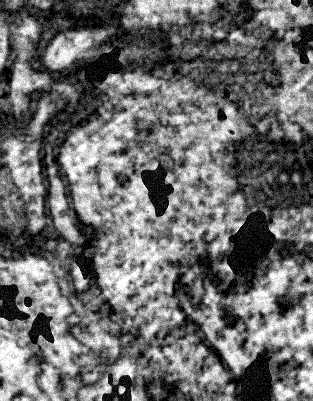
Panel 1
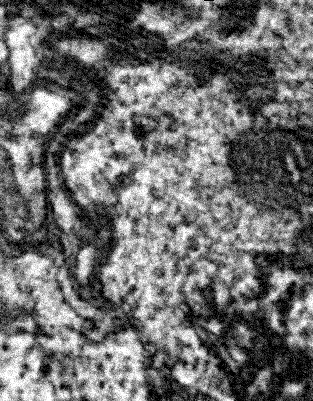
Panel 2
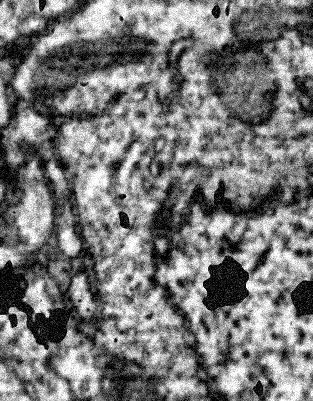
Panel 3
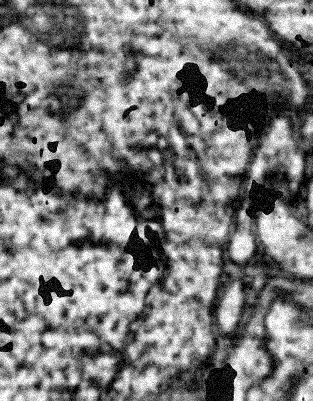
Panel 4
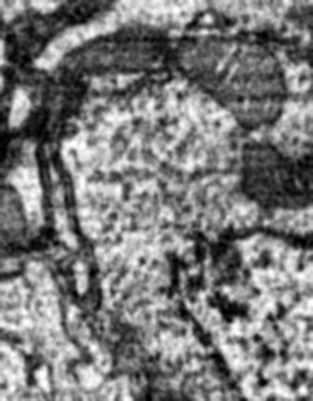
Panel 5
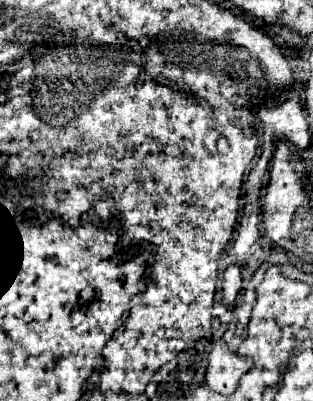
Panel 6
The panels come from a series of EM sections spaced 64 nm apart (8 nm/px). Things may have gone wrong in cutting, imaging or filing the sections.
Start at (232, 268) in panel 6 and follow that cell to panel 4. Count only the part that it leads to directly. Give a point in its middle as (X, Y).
(231, 303)

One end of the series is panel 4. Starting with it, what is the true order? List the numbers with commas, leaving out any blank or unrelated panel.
4, 3, 6, 5, 1, 2

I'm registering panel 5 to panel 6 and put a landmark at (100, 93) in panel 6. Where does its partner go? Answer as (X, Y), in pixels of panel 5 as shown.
(212, 93)

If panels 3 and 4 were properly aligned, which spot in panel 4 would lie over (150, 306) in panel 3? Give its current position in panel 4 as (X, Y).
(162, 306)

